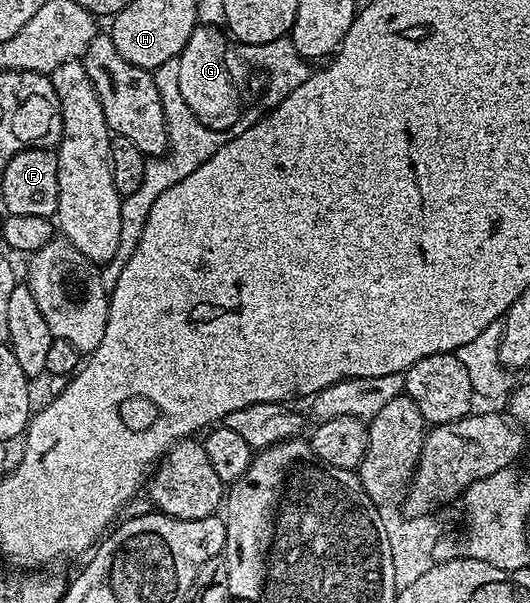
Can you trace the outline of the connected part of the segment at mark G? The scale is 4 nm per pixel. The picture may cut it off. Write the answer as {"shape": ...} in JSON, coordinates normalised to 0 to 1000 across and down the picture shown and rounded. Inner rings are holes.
{"shape":[[[379,38],[334,95],[340,156],[370,196],[394,216],[432,217],[430,212],[451,204],[460,186],[457,136],[472,113],[432,68],[436,65],[417,45]]]}

